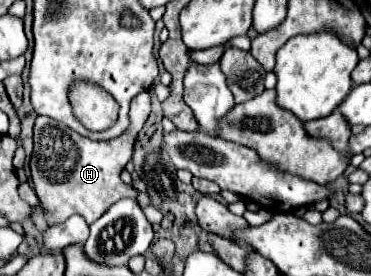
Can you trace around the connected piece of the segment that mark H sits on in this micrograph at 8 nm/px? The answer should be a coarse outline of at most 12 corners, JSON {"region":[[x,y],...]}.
{"region":[[151,94],[131,102],[131,126],[89,140],[37,116],[33,188],[47,224],[93,224],[137,198],[119,174],[133,156]]}

